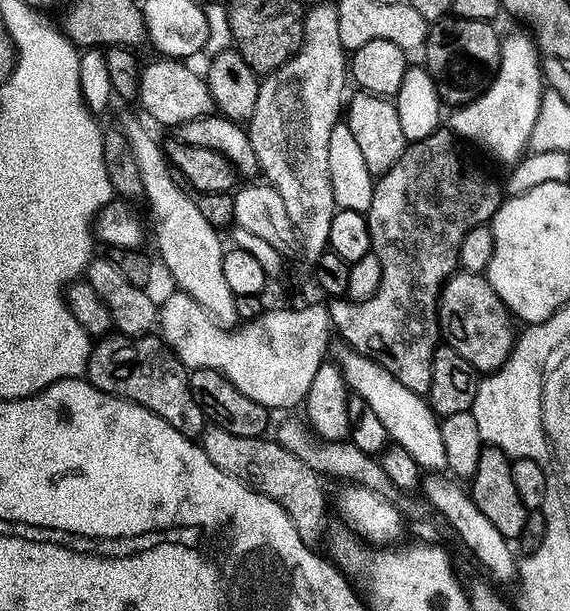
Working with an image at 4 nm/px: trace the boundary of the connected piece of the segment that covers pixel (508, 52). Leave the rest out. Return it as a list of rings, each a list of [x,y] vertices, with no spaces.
[[[529,32],[506,35],[502,37],[502,62],[492,80],[470,104],[451,112],[450,125],[460,136],[483,145],[496,160],[514,163],[527,152],[543,96],[542,62],[533,36]]]

